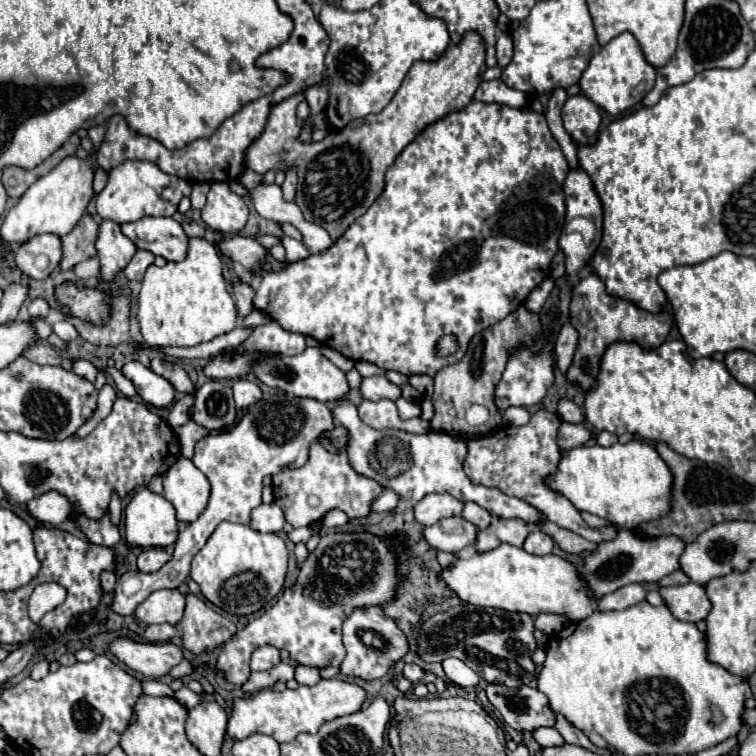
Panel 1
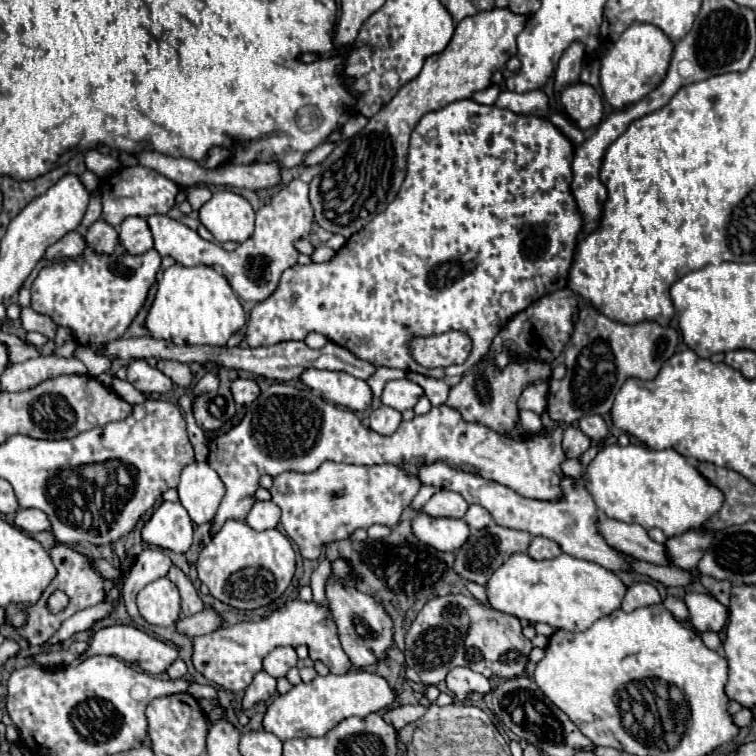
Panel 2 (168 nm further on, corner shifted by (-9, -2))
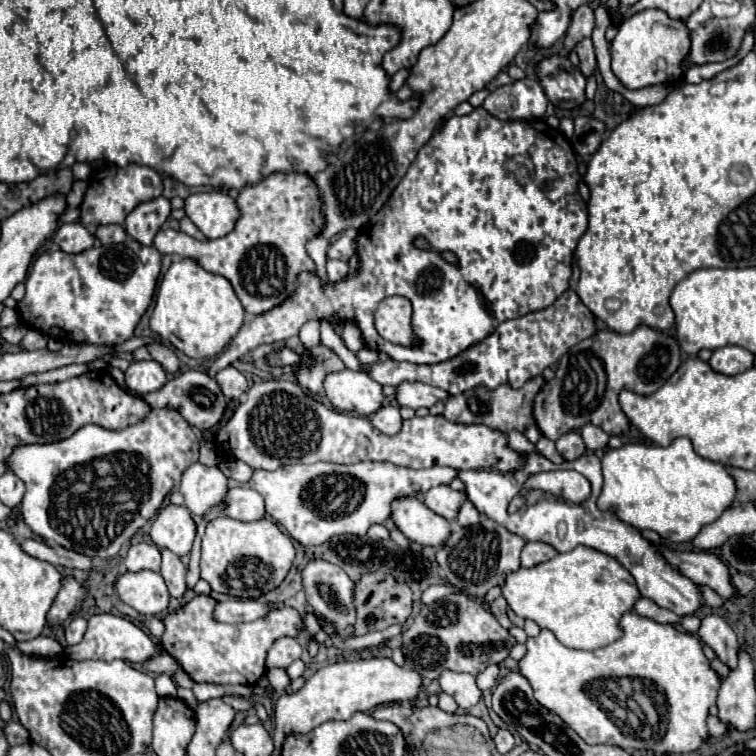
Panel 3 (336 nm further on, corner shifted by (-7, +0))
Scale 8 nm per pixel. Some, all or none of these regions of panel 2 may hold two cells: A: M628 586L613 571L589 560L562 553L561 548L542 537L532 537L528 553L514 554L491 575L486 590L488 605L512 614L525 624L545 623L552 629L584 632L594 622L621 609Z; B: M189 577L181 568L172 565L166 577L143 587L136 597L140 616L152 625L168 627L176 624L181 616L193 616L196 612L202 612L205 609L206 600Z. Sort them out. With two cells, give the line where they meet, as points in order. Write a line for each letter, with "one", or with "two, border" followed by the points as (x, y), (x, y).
A: two, border (528, 553), (532, 559), (547, 559), (561, 554)
B: two, border (166, 576), (178, 589), (179, 607), (182, 615)

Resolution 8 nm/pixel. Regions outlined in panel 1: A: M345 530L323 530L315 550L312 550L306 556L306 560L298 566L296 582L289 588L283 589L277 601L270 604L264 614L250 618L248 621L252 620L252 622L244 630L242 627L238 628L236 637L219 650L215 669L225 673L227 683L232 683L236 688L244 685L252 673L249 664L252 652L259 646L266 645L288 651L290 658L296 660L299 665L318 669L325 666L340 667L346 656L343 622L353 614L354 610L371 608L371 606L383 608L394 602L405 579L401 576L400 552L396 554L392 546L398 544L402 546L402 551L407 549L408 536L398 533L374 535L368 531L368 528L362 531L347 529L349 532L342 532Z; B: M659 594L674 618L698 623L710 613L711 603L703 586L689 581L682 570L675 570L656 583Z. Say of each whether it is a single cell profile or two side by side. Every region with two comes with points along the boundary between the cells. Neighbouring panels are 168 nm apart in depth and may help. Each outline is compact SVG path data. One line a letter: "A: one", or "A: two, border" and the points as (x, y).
A: one
B: two, border (689, 581), (660, 586), (658, 588)

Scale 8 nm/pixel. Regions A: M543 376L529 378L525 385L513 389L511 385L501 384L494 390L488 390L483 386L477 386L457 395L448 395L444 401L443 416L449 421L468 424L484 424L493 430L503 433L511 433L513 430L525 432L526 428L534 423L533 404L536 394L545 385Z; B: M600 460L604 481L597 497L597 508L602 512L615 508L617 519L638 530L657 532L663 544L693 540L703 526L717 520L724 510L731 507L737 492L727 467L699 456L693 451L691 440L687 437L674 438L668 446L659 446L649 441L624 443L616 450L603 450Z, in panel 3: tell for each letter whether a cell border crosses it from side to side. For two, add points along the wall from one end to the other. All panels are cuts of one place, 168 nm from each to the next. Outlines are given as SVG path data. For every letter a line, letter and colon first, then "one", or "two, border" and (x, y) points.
A: one
B: one

